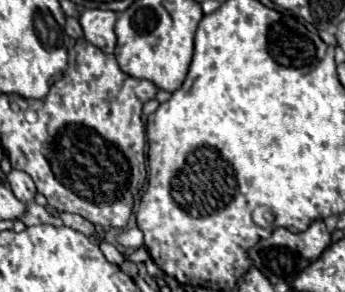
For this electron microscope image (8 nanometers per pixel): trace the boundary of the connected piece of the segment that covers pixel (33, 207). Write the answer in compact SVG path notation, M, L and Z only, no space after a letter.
M28 202L28 212L20 218L26 226L34 224L50 224L50 226L62 226L62 218L50 214L46 208L38 206L36 202Z

